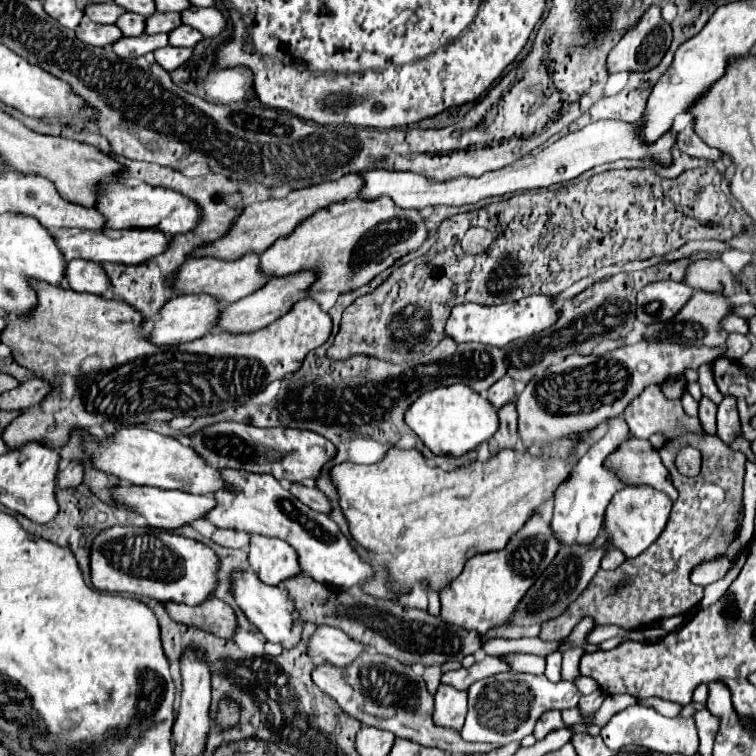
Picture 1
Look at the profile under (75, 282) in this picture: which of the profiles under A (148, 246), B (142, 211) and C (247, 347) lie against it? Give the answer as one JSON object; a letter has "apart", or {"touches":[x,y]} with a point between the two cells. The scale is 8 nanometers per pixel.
{"A":{"touches":[85,259]},"B":"apart","C":{"touches":[82,292]}}

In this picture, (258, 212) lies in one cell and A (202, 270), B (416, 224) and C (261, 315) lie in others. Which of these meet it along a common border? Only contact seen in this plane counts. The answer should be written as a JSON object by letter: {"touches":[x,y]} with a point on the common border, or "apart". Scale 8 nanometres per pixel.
{"A":{"touches":[223,258]},"B":{"touches":[307,218]},"C":"apart"}

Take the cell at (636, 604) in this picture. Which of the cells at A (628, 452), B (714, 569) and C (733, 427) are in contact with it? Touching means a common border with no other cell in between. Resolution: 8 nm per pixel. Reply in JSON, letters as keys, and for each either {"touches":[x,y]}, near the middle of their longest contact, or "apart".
{"A":{"touches":[669,475]},"B":{"touches":[698,564]},"C":{"touches":[722,440]}}

